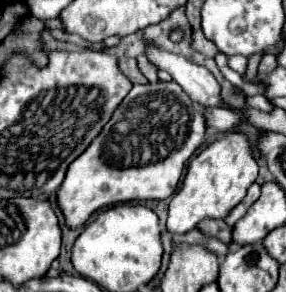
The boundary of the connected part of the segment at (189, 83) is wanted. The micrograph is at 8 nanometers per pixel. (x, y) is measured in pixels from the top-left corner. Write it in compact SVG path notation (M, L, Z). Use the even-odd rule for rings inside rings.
M146 47L146 57L158 69L164 69L172 75L172 79L184 89L184 93L200 107L220 107L220 85L214 75L182 55L172 55L168 51Z

